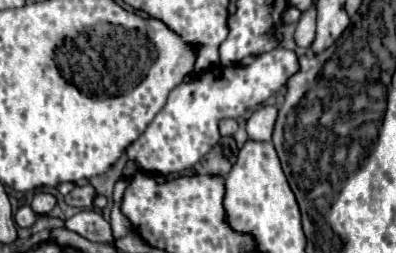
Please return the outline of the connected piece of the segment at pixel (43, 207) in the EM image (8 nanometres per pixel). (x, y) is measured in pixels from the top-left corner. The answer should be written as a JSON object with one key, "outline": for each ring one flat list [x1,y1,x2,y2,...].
{"outline":[[36,193,30,207,36,213,50,213,50,209,56,205,56,197,52,193]]}

